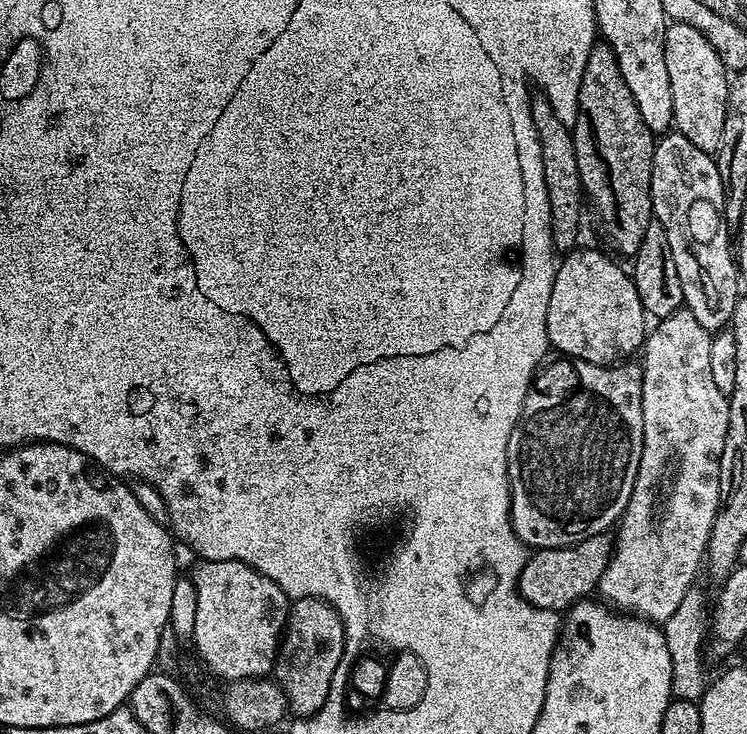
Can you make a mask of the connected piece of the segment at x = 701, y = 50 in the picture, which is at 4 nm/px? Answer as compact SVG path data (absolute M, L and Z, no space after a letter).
M672 22L664 30L666 70L670 73L670 90L674 93L675 131L680 132L698 150L715 154L722 142L722 130L726 126L726 94L729 73L722 58L710 46L710 42L694 26Z

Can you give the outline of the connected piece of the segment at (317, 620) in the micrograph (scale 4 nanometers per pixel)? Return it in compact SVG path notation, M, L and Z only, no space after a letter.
M311 596L289 605L289 618L277 647L276 666L272 674L284 692L289 711L295 717L312 716L322 708L344 646L344 623L331 604Z

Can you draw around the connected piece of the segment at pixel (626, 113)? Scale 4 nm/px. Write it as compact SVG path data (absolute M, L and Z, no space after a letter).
M603 42L593 44L586 61L585 73L582 74L581 89L578 90L579 115L574 123L572 141L578 158L578 174L580 186L589 205L596 207L604 228L608 231L608 240L628 258L635 257L642 246L642 234L646 234L646 226L654 219L652 215L652 159L656 149L654 134L642 122L642 114L638 114L638 106L634 102L634 94L630 94L630 86L626 86L626 78L622 78L622 70L618 70L616 55L612 47Z

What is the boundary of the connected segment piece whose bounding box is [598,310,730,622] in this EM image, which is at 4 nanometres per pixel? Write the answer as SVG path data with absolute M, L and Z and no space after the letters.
M681 310L663 317L656 329L647 333L642 349L642 454L638 462L638 474L634 478L634 490L630 494L630 502L626 506L624 515L618 521L618 527L614 532L614 547L612 557L602 574L598 585L598 592L613 609L619 610L624 614L639 616L653 622L663 622L670 618L674 610L680 605L686 592L693 588L697 583L696 571L701 571L702 561L705 559L708 551L708 539L714 526L716 511L720 509L720 459L726 446L726 434L728 433L728 423L730 414L728 413L729 397L718 390L718 385L714 382L714 377L710 371L710 346L712 345L713 333L707 332L702 325L698 323L698 318L686 310Z

